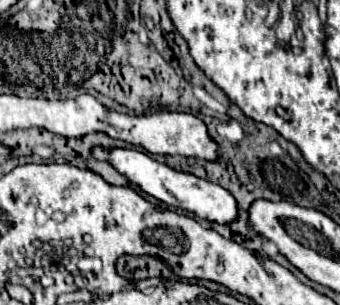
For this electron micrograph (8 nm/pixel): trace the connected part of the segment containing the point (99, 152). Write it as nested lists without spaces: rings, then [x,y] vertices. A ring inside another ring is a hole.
[[[93,147],[91,157],[115,167],[125,179],[129,179],[129,183],[135,183],[147,195],[151,195],[171,207],[191,211],[199,219],[209,219],[209,221],[217,221],[217,223],[231,223],[237,217],[237,201],[233,199],[233,195],[229,191],[225,191],[223,187],[209,183],[201,177],[195,177],[193,173],[175,171],[169,165],[151,159],[143,151],[125,149],[125,147]]]

